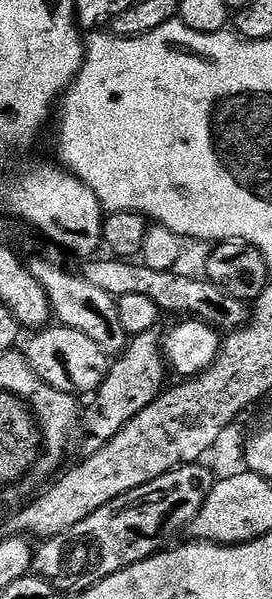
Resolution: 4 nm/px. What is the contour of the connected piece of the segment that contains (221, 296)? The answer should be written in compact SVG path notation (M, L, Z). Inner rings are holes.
M106 257L107 259L95 259L87 262L84 267L81 267L82 277L87 279L89 283L100 287L103 291L107 291L114 297L121 296L123 294L137 294L145 295L152 302L157 305L158 310L162 312L169 311L171 313L181 313L177 315L184 315L187 317L195 318L196 320L202 320L207 322L213 328L221 331L232 331L240 328L245 324L247 320L247 305L246 302L235 299L233 296L227 295L226 292L215 285L211 284L209 280L203 277L195 279L193 277L187 277L185 275L179 275L177 271L155 271L144 266L142 263L135 263L131 265L130 260L122 259L119 257Z

